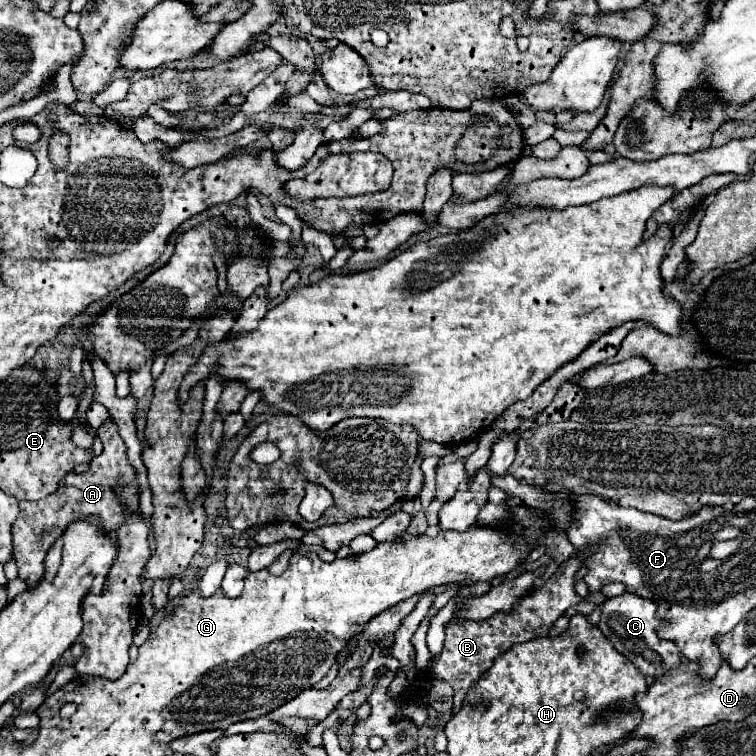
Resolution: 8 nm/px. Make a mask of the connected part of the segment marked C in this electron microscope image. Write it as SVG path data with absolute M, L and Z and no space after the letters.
M631 593L611 597L601 605L601 619L599 629L607 637L607 641L623 653L629 661L635 661L635 667L649 679L655 681L659 675L663 675L667 669L679 665L683 661L679 647L673 641L665 641L657 635L657 627L661 625L661 619L655 615L655 603L643 597L635 597Z

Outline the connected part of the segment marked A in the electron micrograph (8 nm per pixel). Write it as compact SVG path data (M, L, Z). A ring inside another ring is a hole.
M107 421L99 427L99 439L103 443L103 453L95 457L87 471L75 473L69 471L55 493L49 497L43 497L39 501L19 501L19 515L13 523L11 535L13 535L13 559L17 567L33 567L33 581L37 583L43 573L45 565L43 559L47 555L47 549L51 543L67 529L67 525L79 517L97 515L107 531L113 531L119 527L119 521L123 521L123 511L117 507L119 501L133 505L137 509L139 505L139 487L135 483L135 471L127 461L123 439L117 433L117 425L113 421Z

